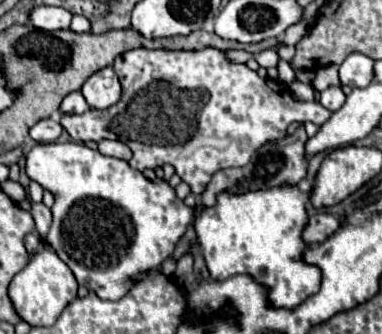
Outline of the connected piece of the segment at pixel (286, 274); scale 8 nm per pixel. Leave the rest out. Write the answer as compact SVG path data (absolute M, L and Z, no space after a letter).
M282 184L278 188L268 188L268 190L248 190L244 194L234 194L234 192L220 192L216 196L216 204L210 208L204 208L196 220L194 220L194 230L198 236L200 252L204 256L204 262L208 262L208 272L210 278L216 282L222 282L226 278L246 274L254 282L262 284L268 292L268 304L272 308L286 308L292 310L298 304L302 304L308 296L316 294L320 288L320 278L322 272L314 264L306 264L302 260L308 244L302 240L302 232L308 224L308 202L310 202L312 190L302 192L298 184Z

